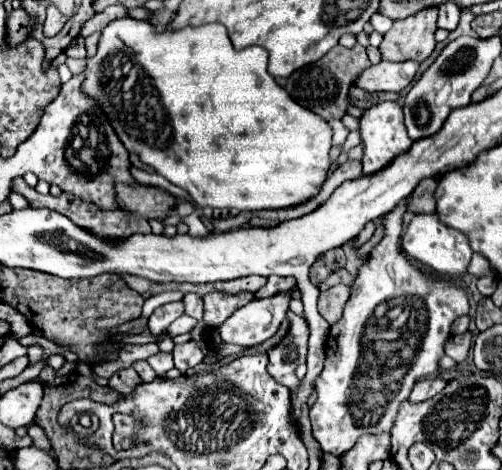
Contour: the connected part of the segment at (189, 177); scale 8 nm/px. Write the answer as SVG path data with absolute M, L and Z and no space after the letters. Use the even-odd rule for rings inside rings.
M131 16L127 18L119 18L119 20L113 20L101 34L99 38L99 44L97 44L97 54L91 56L91 58L85 58L85 80L83 80L83 94L93 98L101 108L103 108L104 114L109 119L110 124L114 128L119 140L123 142L123 146L127 148L127 152L133 152L139 156L141 162L153 166L161 176L165 176L169 182L181 186L183 190L189 192L189 196L193 198L193 202L197 204L197 208L205 208L205 206L211 206L211 208L237 208L237 210L267 210L267 208L289 208L289 206L295 206L295 204L301 204L305 202L307 198L311 198L313 194L319 192L321 184L325 182L325 176L327 176L327 170L331 166L329 162L329 150L331 150L331 128L329 124L321 118L321 116L315 116L315 112L307 112L307 108L295 104L295 100L291 100L291 96L287 96L287 92L269 76L267 72L267 52L259 46L251 46L251 48L245 48L245 50L233 50L231 46L231 40L229 40L229 34L227 34L227 28L219 22L211 22L211 24L203 24L203 26L185 26L185 28L171 28L171 24L167 24L163 30L157 30L155 24L149 24L149 20L135 20ZM111 52L123 52L131 62L139 64L139 74L137 78L133 78L131 82L131 90L139 96L137 100L143 98L143 102L137 102L137 104L145 104L147 108L143 110L143 128L124 128L121 124L121 116L119 116L119 110L113 108L111 104L111 94L105 92L105 74L101 74L101 66L103 66L103 60L107 56L111 56Z

